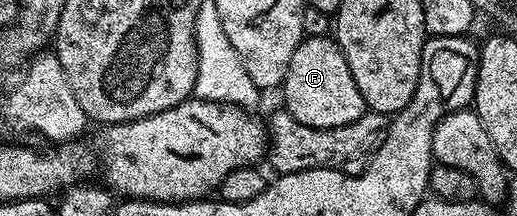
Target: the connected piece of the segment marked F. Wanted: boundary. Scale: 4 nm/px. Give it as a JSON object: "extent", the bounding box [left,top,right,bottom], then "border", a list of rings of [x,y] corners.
{"extent":[280,35,367,129],"border":[[[330,35],[306,37],[299,43],[292,55],[292,63],[288,63],[286,77],[280,86],[281,93],[286,100],[285,112],[292,114],[300,123],[317,129],[344,127],[367,112],[356,87],[356,79],[352,79],[352,71],[348,71],[342,48]]]}

